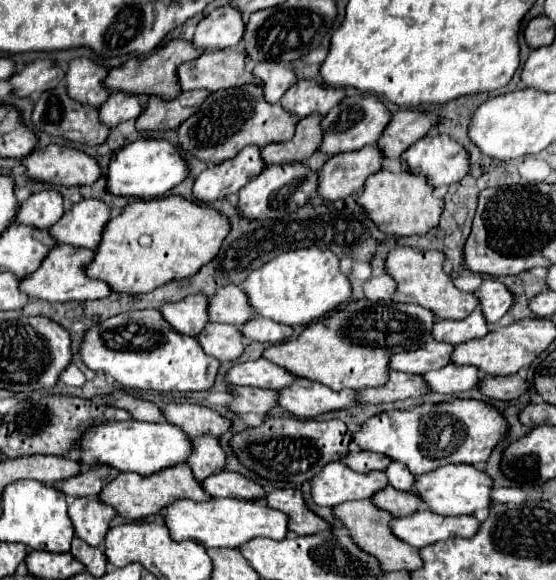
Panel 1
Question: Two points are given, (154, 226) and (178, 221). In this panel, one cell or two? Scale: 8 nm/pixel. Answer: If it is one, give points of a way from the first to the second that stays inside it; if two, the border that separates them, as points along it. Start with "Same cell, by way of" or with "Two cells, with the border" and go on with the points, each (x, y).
Same cell, by way of (166, 222)

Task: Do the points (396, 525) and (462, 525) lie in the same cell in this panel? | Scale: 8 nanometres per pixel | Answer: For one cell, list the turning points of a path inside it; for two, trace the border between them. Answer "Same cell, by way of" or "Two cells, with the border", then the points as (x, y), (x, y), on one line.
Same cell, by way of (432, 525), (443, 528)

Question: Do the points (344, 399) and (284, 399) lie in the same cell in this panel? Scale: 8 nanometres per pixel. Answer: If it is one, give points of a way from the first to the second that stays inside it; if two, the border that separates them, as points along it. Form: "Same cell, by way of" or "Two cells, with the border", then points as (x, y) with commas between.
Same cell, by way of (331, 401), (318, 393), (288, 402)

